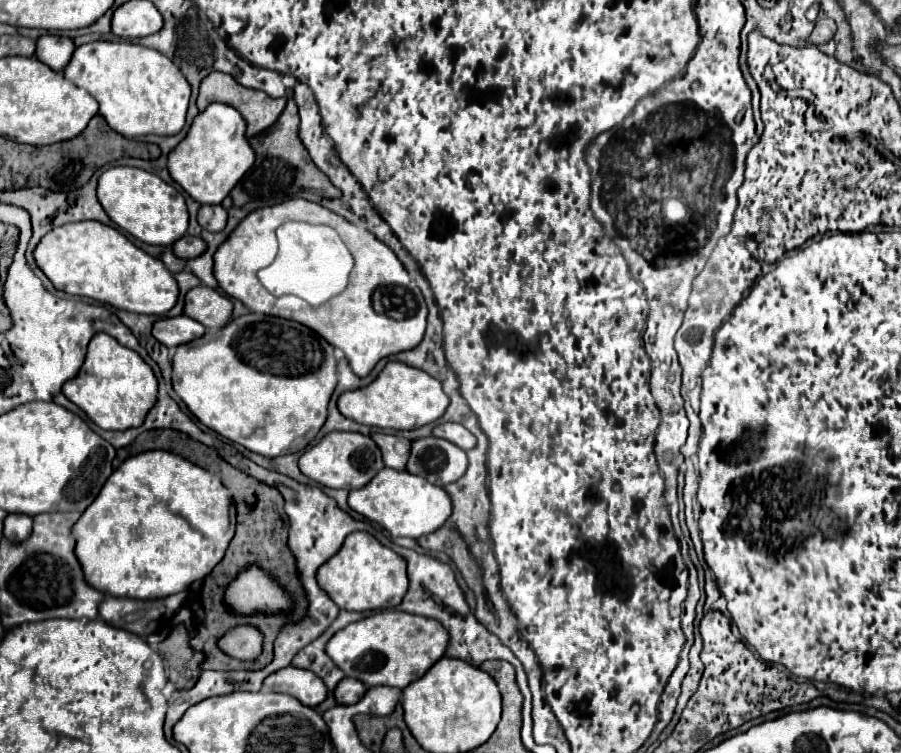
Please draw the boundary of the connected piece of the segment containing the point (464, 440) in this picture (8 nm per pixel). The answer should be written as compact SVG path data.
M441 424L441 426L435 426L433 434L443 438L443 440L453 442L455 446L459 446L463 450L471 450L477 444L475 436L467 428L463 428L461 424Z

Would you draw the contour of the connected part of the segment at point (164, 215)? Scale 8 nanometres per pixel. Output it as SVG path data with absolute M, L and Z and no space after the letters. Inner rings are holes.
M113 166L99 178L97 196L109 218L145 244L171 246L187 232L189 212L185 206L185 198L173 186L163 182L157 174L131 166ZM131 202L133 202L133 216L131 216Z

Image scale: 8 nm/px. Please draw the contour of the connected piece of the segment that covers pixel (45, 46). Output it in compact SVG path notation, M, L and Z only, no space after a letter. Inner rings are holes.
M47 34L47 36L41 36L37 40L35 56L41 62L49 64L53 70L63 70L69 64L73 52L75 52L75 44L71 38Z

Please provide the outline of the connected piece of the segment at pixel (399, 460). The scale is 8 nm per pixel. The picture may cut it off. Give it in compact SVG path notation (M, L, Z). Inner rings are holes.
M381 432L373 434L373 440L381 448L387 468L405 470L405 464L409 460L409 452L411 452L411 440L407 440L403 436L395 436L395 434L381 434Z

